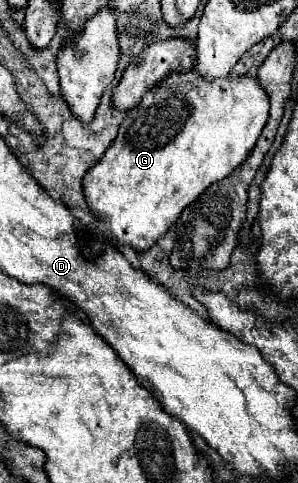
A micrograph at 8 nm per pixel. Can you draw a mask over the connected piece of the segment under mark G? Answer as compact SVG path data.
M195 70L169 74L143 96L139 106L127 112L117 138L111 142L103 158L85 174L83 192L87 204L99 218L101 226L109 228L109 238L115 240L117 248L127 244L133 250L147 250L169 230L185 206L247 160L267 118L269 96L257 78L237 76L207 80Z

